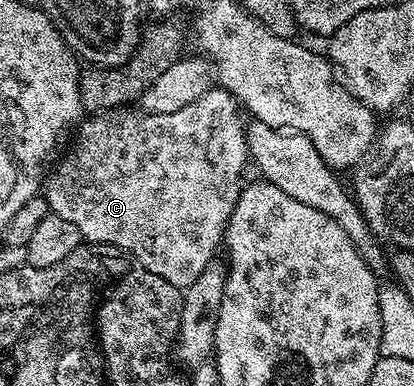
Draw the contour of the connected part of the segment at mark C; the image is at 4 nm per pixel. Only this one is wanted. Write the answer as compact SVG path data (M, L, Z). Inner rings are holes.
M220 86L210 87L208 92L195 98L195 102L187 102L183 110L174 110L171 114L151 112L142 114L137 110L129 111L133 110L108 110L82 119L71 140L73 149L69 153L66 151L46 175L43 181L43 195L45 201L49 203L50 212L59 214L59 218L67 218L67 222L79 226L82 241L90 244L110 244L116 248L122 248L134 260L138 260L144 268L151 270L151 274L159 274L159 278L167 278L171 286L184 290L187 286L191 286L191 282L195 282L195 278L199 278L199 274L203 274L203 270L207 270L209 263L218 255L217 248L219 252L225 239L225 227L235 210L235 202L243 187L241 175L245 172L245 164L250 163L249 143L245 133L247 120L237 99Z

